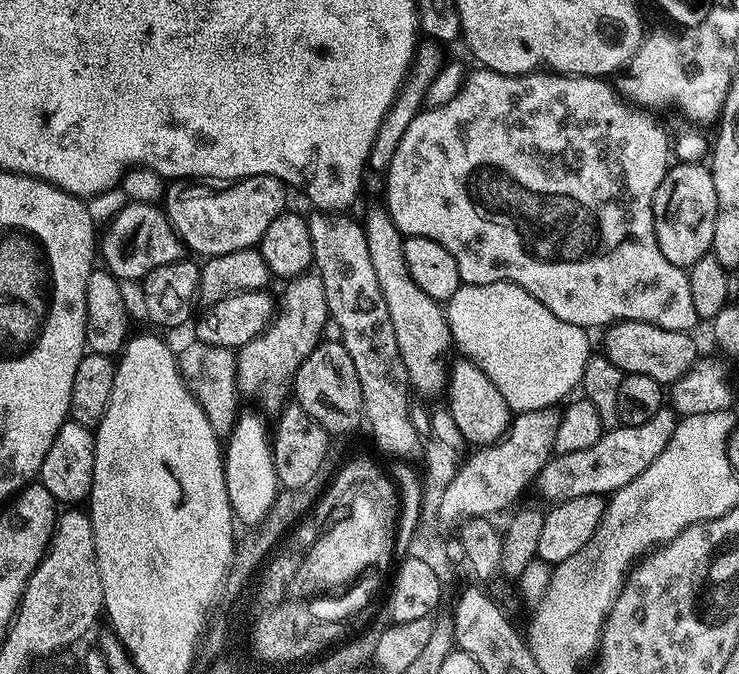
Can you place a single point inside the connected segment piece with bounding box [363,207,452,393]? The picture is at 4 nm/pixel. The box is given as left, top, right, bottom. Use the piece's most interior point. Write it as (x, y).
(421, 328)

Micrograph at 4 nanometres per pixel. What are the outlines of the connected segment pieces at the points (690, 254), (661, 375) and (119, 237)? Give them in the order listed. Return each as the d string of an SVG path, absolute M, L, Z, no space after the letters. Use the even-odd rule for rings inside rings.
M673 163L668 169L662 186L654 194L652 203L654 234L658 238L658 250L666 262L682 269L691 268L698 258L709 255L714 242L714 218L718 218L718 194L714 194L714 178L703 163Z
M630 322L611 325L603 333L603 355L625 374L646 374L659 384L670 386L688 372L699 359L700 350L691 333L663 330L662 327L650 326L648 322Z
M129 202L124 208L117 212L115 216L107 221L106 227L103 229L102 235L98 240L98 256L102 261L103 267L107 268L117 280L127 282L127 280L143 281L145 276L150 274L150 270L154 270L158 266L166 266L170 262L181 259L182 245L179 236L172 229L168 217L156 204L138 204Z

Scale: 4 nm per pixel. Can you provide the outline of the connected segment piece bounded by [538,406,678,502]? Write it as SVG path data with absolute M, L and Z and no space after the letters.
M665 406L650 418L650 422L642 422L642 426L629 424L617 426L605 431L590 450L574 450L574 454L553 455L544 465L538 477L538 488L550 499L559 502L566 499L579 498L582 495L598 495L603 497L618 491L622 486L634 482L662 450L666 450L666 442L674 434L678 423L677 413L671 407Z

